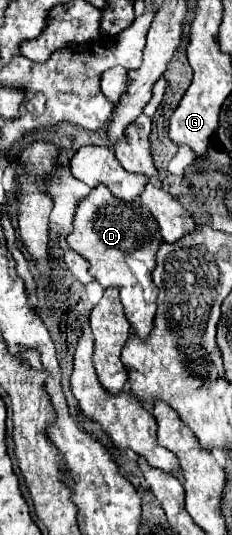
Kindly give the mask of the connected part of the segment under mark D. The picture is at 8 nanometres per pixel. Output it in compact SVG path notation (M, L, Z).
M97 186L81 200L75 212L75 230L67 236L69 246L89 262L89 274L103 288L119 288L125 314L133 326L133 332L141 340L147 340L157 312L157 286L151 280L151 274L157 266L157 250L163 242L157 220L151 212L141 206L141 202L127 202L111 194L107 186Z

